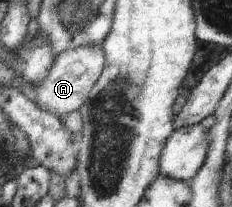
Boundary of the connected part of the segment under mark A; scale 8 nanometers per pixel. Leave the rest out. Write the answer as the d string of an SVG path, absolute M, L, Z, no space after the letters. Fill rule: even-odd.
M81 45L59 53L49 74L34 87L38 99L38 102L34 103L56 117L79 111L79 107L86 101L88 93L98 81L105 63L105 55L99 45Z

